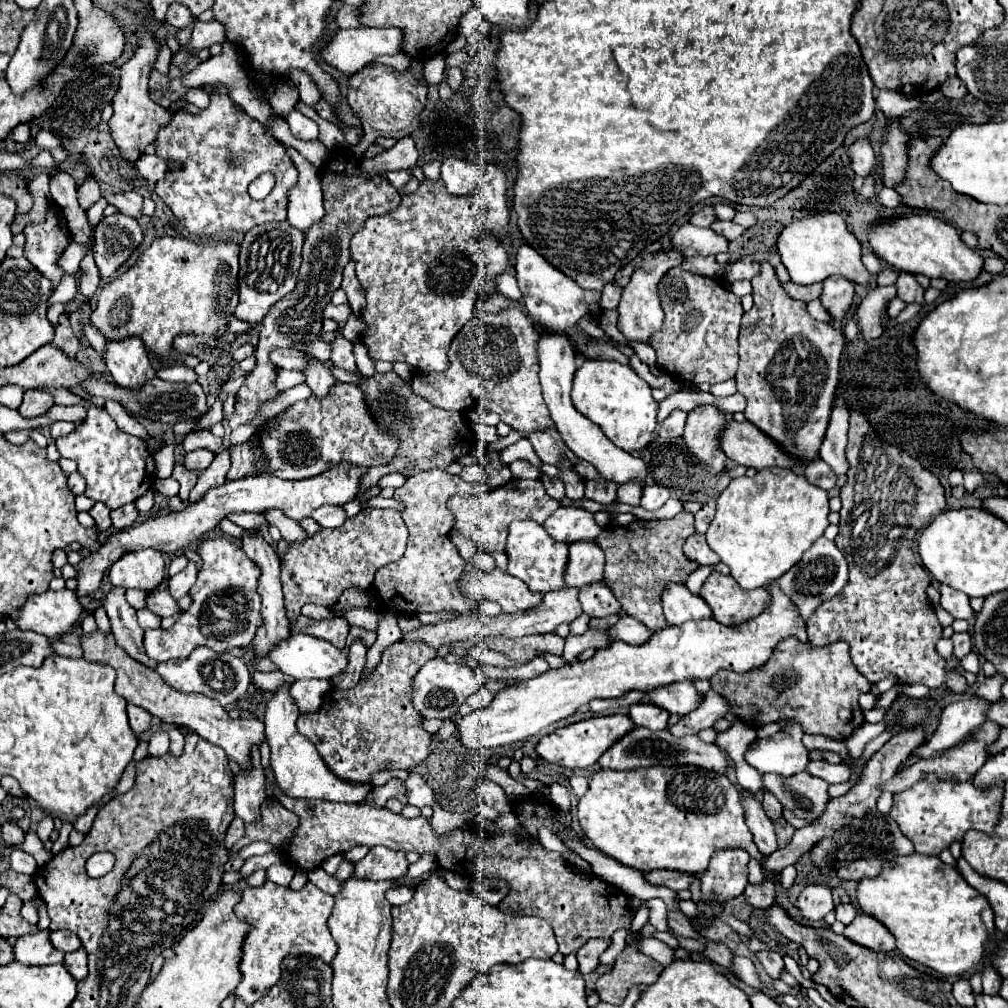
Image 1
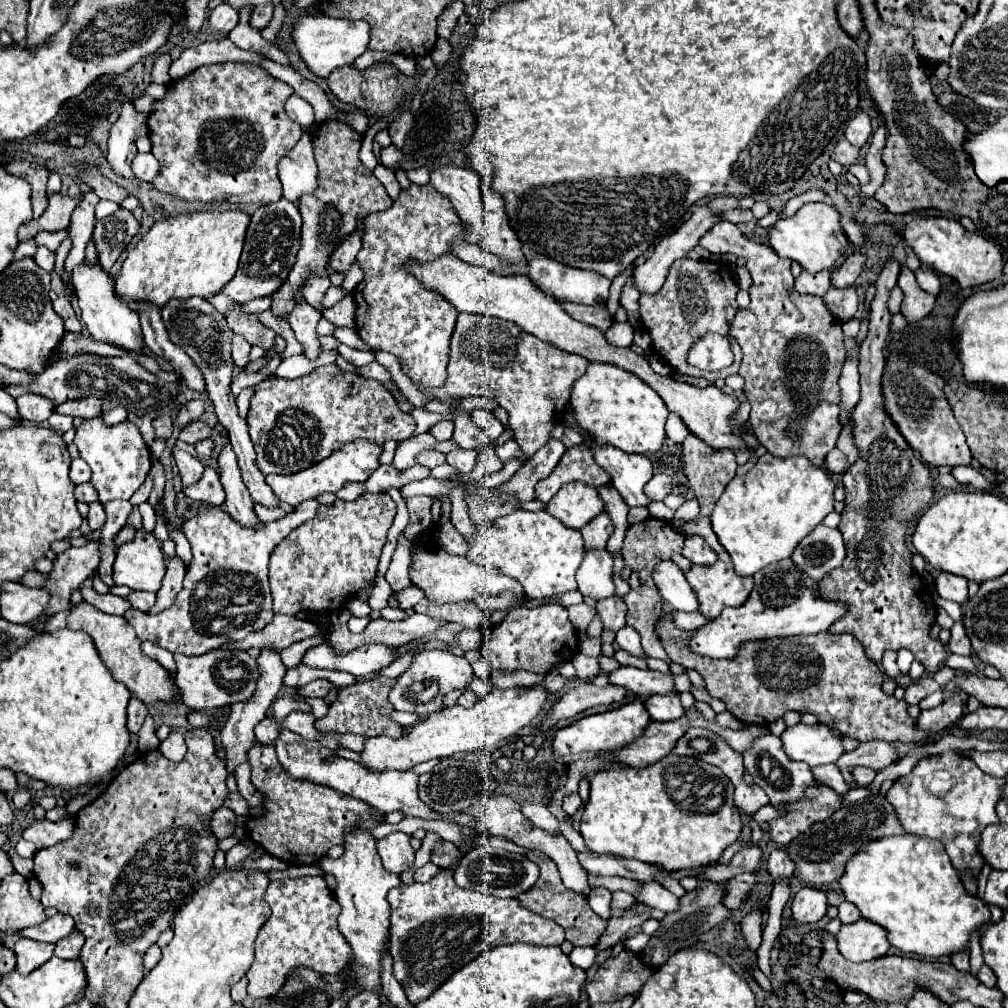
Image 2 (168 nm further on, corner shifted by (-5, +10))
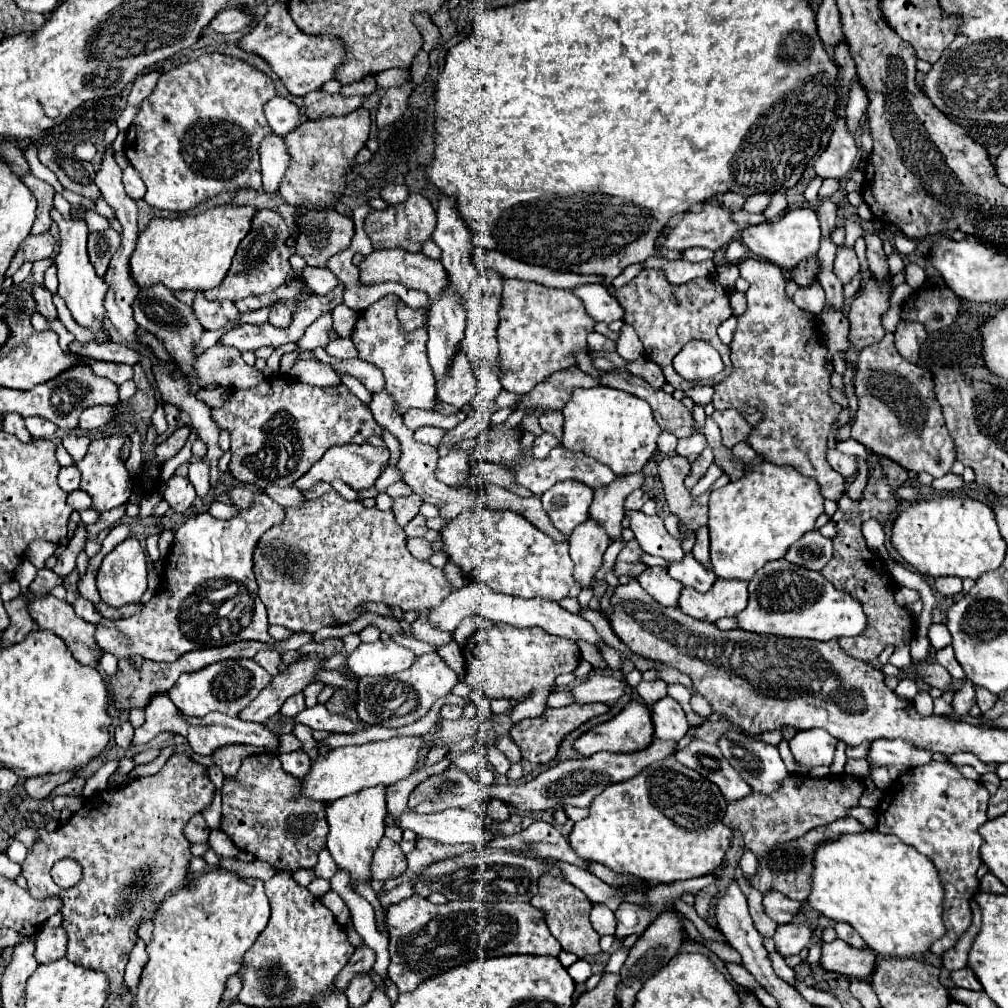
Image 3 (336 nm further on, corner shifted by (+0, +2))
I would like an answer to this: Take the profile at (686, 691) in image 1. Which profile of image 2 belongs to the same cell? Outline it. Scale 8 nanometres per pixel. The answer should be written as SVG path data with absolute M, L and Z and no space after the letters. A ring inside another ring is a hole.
M618 667L608 673L610 685L624 687L636 695L656 695L656 693L672 693L674 679L670 673L660 673L652 669L636 669L636 667Z

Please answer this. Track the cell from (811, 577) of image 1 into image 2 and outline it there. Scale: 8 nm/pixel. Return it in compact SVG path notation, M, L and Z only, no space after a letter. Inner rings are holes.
M818 525L810 535L806 535L798 549L792 553L792 561L810 577L822 579L828 571L842 565L846 557L844 541L838 529L830 529L826 525Z

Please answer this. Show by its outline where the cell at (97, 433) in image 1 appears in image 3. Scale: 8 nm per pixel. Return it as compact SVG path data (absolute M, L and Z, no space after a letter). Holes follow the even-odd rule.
M125 431L95 439L95 441L91 441L85 457L81 461L77 461L77 467L83 475L81 477L81 489L91 495L93 509L97 513L103 513L103 511L109 511L113 507L123 505L133 491L133 477L129 475L129 471L125 467L125 459L121 457L121 449L127 441L129 441L129 435Z

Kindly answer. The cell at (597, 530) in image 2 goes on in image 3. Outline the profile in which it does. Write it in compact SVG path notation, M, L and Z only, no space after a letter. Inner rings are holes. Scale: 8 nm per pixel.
M635 473L633 477L615 479L613 483L595 491L589 517L605 529L609 539L621 539L621 531L623 531L621 521L625 517L623 503L635 489L641 487L641 483L643 483L643 475Z

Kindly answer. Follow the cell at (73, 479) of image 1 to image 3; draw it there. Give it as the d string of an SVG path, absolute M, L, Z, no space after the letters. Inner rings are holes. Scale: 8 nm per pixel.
M75 465L63 467L59 471L59 487L63 491L67 491L67 493L75 491L75 489L79 489L79 483L81 483L81 473L79 473L79 469Z

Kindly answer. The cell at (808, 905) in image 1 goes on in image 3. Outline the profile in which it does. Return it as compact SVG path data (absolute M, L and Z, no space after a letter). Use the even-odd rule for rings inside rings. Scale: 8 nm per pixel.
M805 921L803 925L779 925L773 935L775 947L783 957L797 955L803 947L807 947L811 937L811 921Z

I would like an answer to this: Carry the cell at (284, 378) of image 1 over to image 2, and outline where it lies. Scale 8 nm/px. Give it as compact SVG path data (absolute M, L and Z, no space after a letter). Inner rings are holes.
M248 387L248 389L244 389L238 397L236 397L236 407L238 407L238 415L242 417L242 419L246 419L246 415L248 415L248 397L252 395L252 391L254 391L254 387Z

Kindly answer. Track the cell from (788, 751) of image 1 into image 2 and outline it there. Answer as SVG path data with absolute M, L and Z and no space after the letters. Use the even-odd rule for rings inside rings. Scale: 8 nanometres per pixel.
M798 723L782 733L784 751L794 761L804 761L810 767L834 763L844 753L842 735L836 735L828 725Z

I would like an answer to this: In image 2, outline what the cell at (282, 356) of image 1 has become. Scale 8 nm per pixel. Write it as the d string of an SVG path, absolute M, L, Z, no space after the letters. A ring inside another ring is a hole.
M232 305L226 313L224 313L230 331L234 331L236 335L242 335L250 345L258 345L266 351L272 351L272 343L276 333L268 327L264 327L258 319L258 315L254 313L246 313L242 311L242 305Z

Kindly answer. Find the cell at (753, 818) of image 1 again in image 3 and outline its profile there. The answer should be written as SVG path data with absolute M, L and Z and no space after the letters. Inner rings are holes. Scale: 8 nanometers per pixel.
M769 889L767 893L763 893L763 909L775 923L783 925L793 919L793 915L801 909L801 903L781 895L775 889Z

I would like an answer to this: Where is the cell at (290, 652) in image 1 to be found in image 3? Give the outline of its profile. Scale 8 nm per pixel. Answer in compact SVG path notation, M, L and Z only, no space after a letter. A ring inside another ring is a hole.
M393 641L383 643L361 643L351 655L347 655L347 669L355 677L367 675L393 675L403 669L409 669L415 661L415 653Z

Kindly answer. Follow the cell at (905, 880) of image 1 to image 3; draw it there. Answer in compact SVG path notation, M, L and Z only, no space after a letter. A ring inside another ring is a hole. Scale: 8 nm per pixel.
M879 831L843 835L835 841L819 845L813 863L813 891L809 895L811 907L833 921L853 925L865 943L879 955L901 959L923 955L947 933L943 923L943 883L937 867L927 855L901 843L895 835L883 835Z

